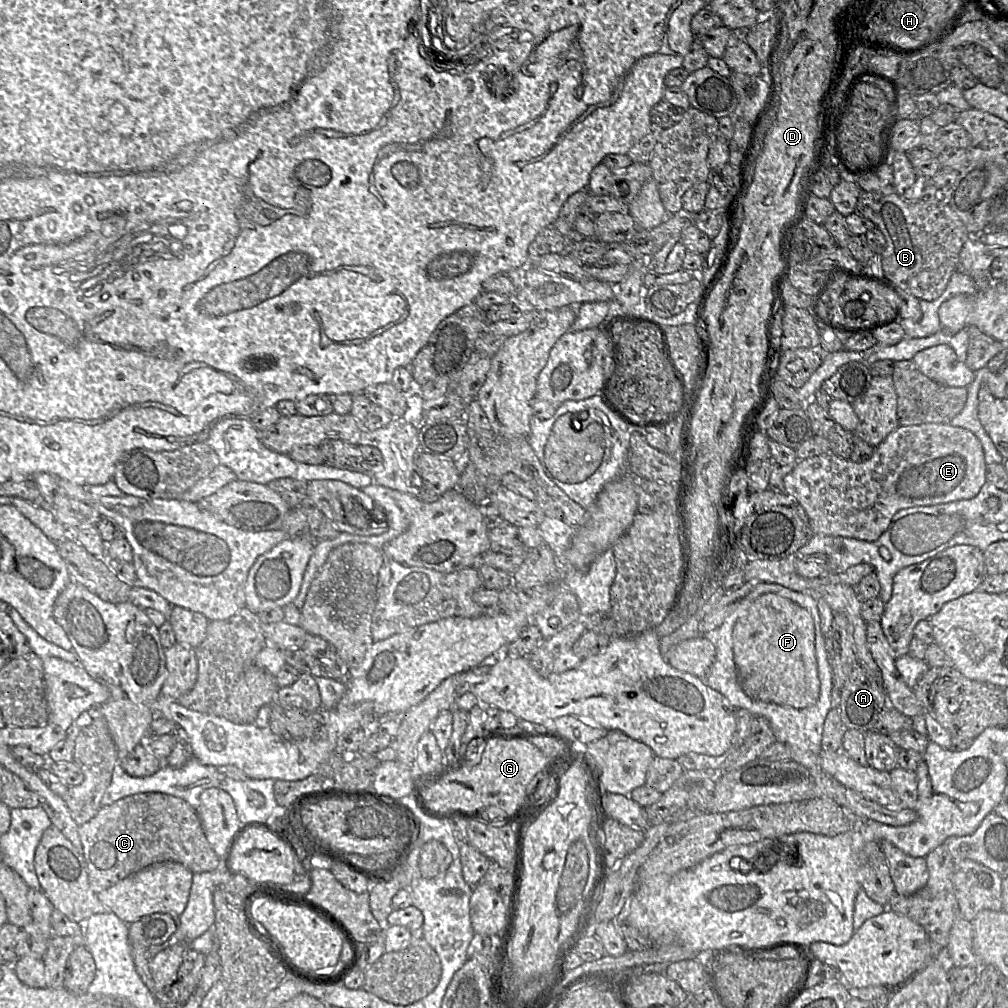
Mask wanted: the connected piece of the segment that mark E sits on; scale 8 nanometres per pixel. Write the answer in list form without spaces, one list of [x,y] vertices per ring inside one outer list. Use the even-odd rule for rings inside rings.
[[[925,423],[918,425],[899,426],[892,431],[885,440],[875,447],[872,457],[863,463],[854,463],[849,459],[843,459],[835,454],[828,453],[819,456],[799,460],[793,470],[785,477],[785,493],[793,496],[804,508],[814,534],[854,538],[867,542],[875,542],[887,530],[892,517],[900,510],[915,506],[930,506],[943,504],[957,500],[971,499],[975,497],[981,487],[986,483],[986,462],[982,445],[977,437],[961,427],[955,427],[944,423]]]

